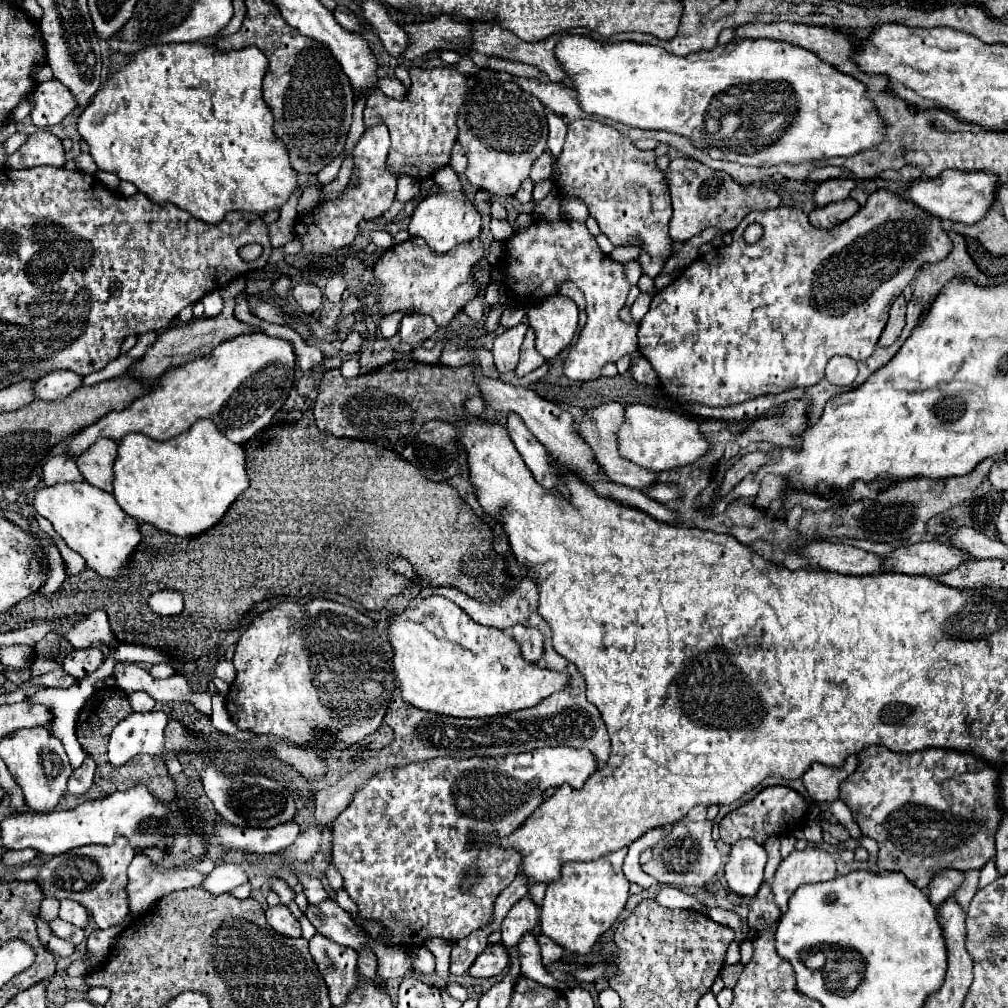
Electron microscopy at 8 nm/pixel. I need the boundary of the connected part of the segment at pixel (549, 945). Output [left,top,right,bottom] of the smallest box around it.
[538,935,564,965]

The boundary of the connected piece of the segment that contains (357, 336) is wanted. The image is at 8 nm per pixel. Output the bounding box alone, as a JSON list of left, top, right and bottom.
[342,331,366,355]

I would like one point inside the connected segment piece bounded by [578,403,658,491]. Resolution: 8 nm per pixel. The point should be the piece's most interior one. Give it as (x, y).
(599, 427)

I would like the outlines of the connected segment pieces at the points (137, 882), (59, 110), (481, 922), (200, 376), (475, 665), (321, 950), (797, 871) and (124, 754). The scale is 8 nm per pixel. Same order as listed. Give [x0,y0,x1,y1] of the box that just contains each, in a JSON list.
[[128,853,206,915],[32,79,76,127],[332,747,596,949],[68,333,296,457],[388,597,570,717],[308,933,360,1005],[772,847,836,911],[108,711,182,775]]

